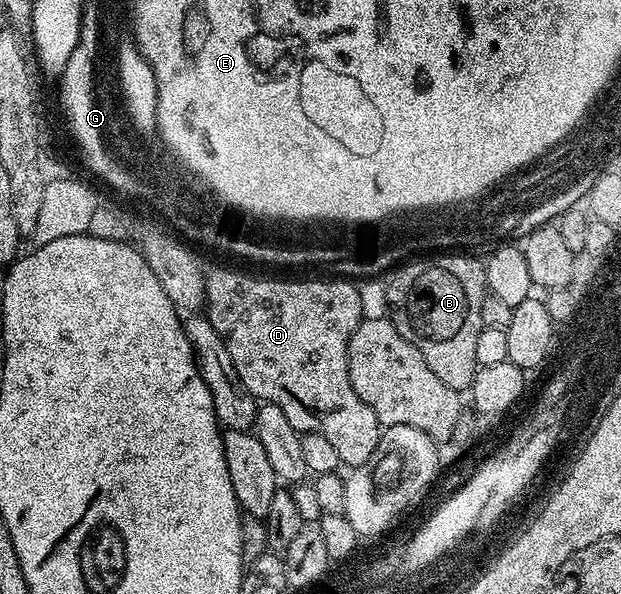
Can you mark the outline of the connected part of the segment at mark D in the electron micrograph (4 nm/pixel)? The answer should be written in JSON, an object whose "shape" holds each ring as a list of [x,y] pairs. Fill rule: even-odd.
{"shape":[[[216,268],[213,272],[207,273],[204,281],[204,308],[210,326],[214,326],[214,330],[218,330],[218,334],[222,338],[222,342],[226,342],[226,350],[230,354],[230,362],[234,362],[234,370],[236,371],[236,379],[244,385],[244,389],[255,396],[257,401],[270,402],[278,409],[286,414],[287,421],[293,426],[294,430],[299,434],[313,432],[314,434],[322,434],[322,438],[327,438],[334,446],[334,450],[338,450],[338,458],[341,465],[355,466],[357,464],[365,464],[366,461],[374,454],[374,450],[380,441],[382,425],[379,418],[374,414],[374,410],[370,410],[370,406],[366,406],[366,402],[362,402],[362,398],[358,398],[358,394],[354,394],[354,386],[350,386],[350,370],[348,369],[348,343],[354,334],[354,330],[364,319],[362,314],[362,302],[358,298],[358,290],[356,284],[351,279],[339,278],[340,280],[263,280],[260,276],[247,276],[244,272],[231,272],[228,268]]]}

